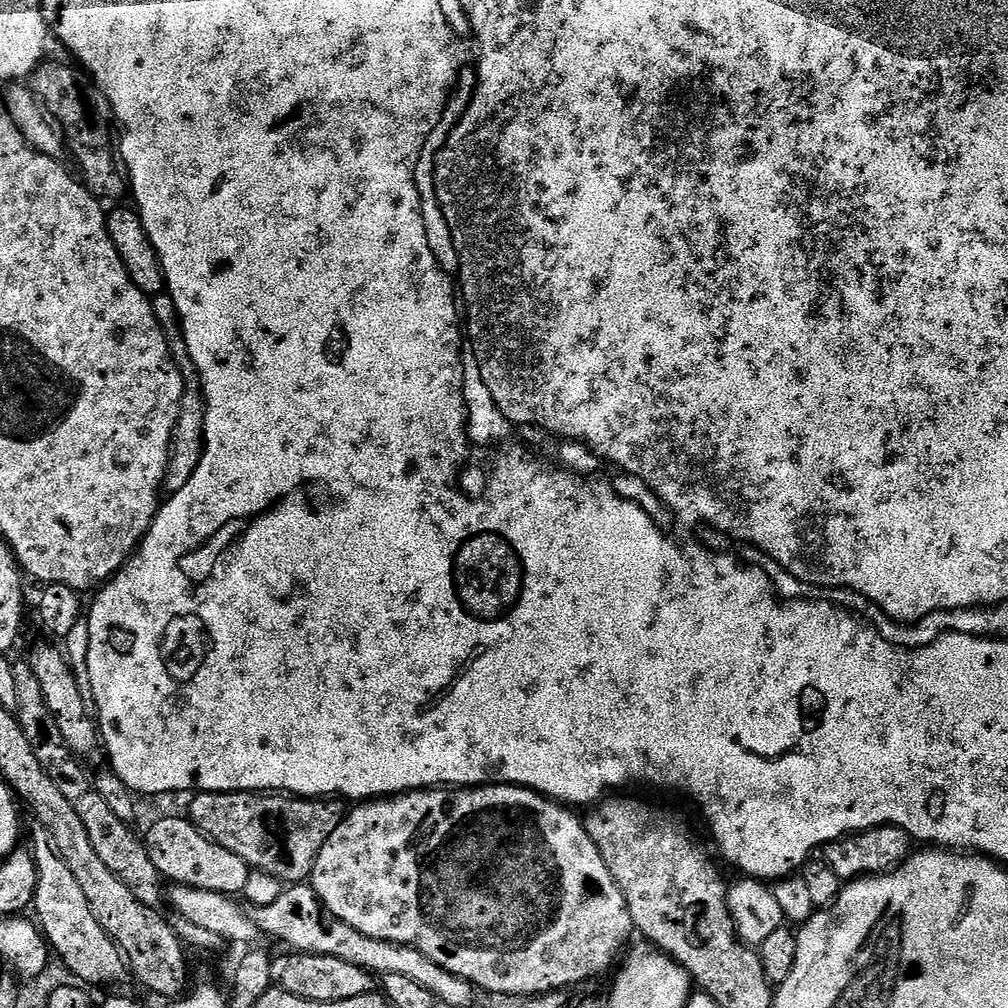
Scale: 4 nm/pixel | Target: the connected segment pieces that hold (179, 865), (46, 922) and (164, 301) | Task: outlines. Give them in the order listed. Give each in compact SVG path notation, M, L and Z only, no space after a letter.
M167 818L146 833L149 858L165 881L181 888L197 888L207 892L220 892L235 897L243 893L248 881L249 867L238 854L230 854L222 846L201 834L189 819Z
M39 826L33 827L32 845L30 851L32 858L36 863L36 874L38 884L36 893L32 899L32 908L35 923L38 925L49 949L53 953L60 955L60 960L77 976L85 985L88 984L116 984L123 978L124 972L126 976L126 961L120 948L106 934L106 930L102 930L102 926L98 926L98 918L94 918L94 914L90 910L90 902L86 902L86 893L82 891L82 886L78 886L78 881L74 879L74 874L70 874L66 862L62 862L62 858L58 858L58 854L52 849L52 843L48 841L46 830Z
M161 294L152 300L152 309L166 334L168 349L172 360L184 379L184 397L180 403L180 417L172 435L172 455L168 457L168 473L164 475L164 488L169 493L182 490L190 478L194 478L194 470L202 462L204 453L204 392L200 389L200 375L194 366L194 358L190 358L190 350L186 350L186 338L182 334L182 326L178 318L178 306L166 294Z

